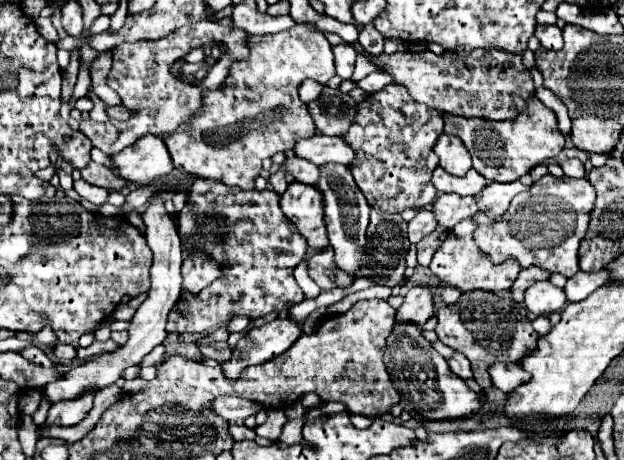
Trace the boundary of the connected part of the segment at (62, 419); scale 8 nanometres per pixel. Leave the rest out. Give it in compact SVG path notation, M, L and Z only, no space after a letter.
M86 392L82 396L78 396L76 400L68 400L68 402L58 402L52 406L52 412L48 414L48 422L56 424L56 426L74 426L80 424L88 412L92 410L92 398L94 392Z

